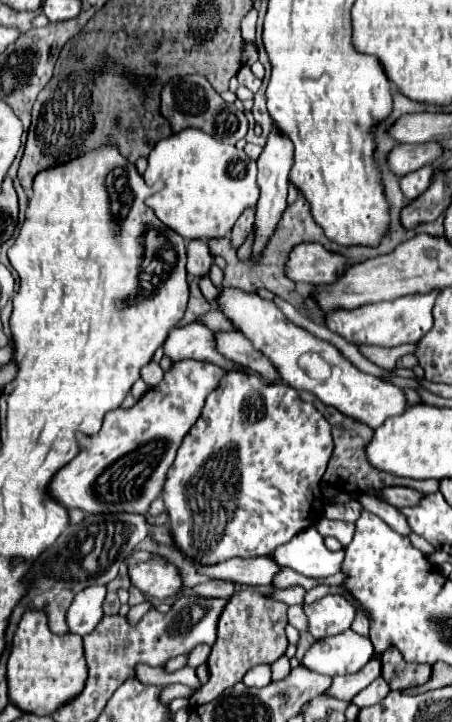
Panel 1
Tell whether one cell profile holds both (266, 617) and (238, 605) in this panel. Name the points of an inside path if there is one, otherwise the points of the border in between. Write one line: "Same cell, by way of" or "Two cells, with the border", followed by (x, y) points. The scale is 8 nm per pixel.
Same cell, by way of (254, 602)

